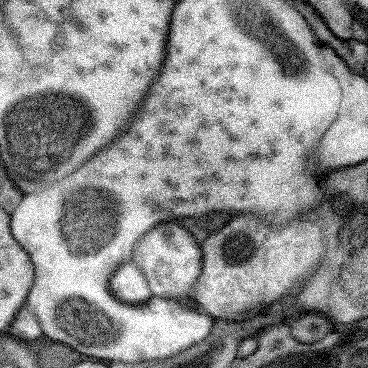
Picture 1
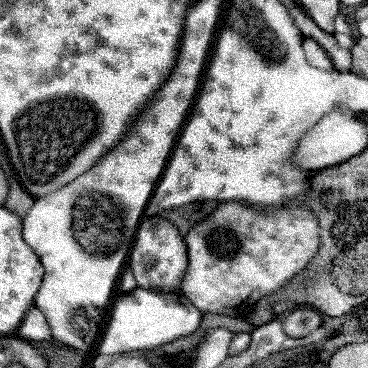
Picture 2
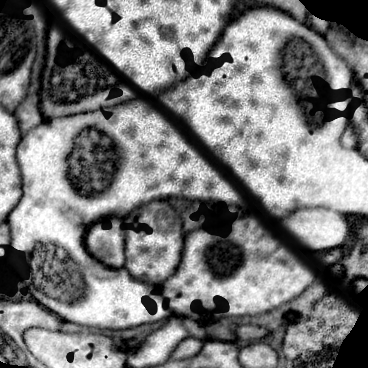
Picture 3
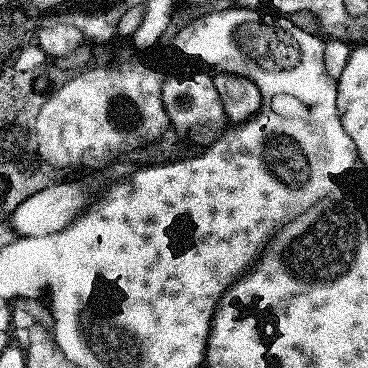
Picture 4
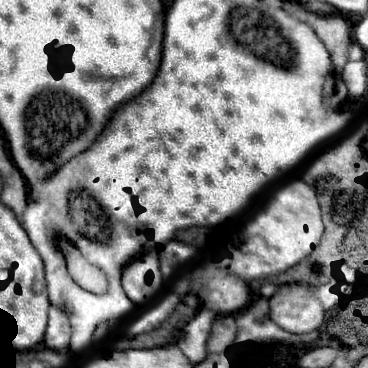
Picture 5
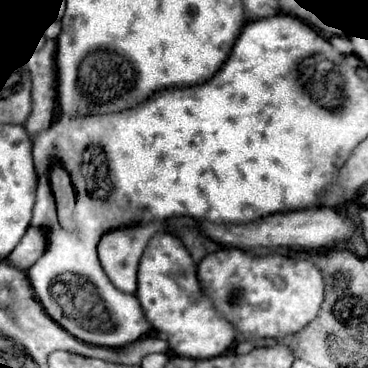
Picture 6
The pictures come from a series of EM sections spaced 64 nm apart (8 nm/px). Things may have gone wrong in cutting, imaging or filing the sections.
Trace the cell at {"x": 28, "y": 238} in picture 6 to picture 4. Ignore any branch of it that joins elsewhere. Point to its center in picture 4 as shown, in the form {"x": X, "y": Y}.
{"x": 336, "y": 52}

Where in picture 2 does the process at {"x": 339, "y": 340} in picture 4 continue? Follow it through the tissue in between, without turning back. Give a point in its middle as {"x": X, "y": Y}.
{"x": 76, "y": 47}

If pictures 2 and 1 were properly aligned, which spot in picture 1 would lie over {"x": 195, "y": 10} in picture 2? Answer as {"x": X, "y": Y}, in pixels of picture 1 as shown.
{"x": 180, "y": 3}

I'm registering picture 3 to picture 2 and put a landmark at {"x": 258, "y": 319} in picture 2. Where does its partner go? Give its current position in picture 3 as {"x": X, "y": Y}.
{"x": 218, "y": 335}

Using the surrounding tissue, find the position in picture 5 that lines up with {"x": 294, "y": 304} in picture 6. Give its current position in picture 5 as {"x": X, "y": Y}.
{"x": 294, "y": 221}

